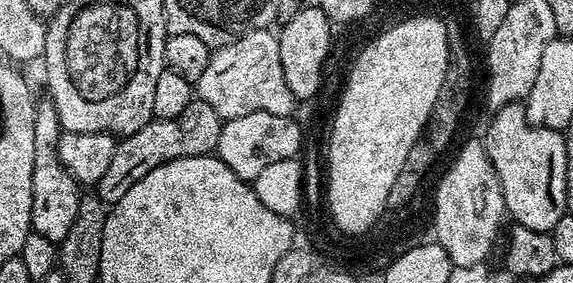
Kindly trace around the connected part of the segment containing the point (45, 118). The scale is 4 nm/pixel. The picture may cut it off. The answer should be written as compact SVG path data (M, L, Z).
M37 97L34 112L34 176L32 177L32 207L30 220L32 233L46 236L46 240L61 243L69 235L74 220L77 219L82 187L76 177L64 167L59 156L59 138L64 133L58 120L58 108L54 108L51 98Z

